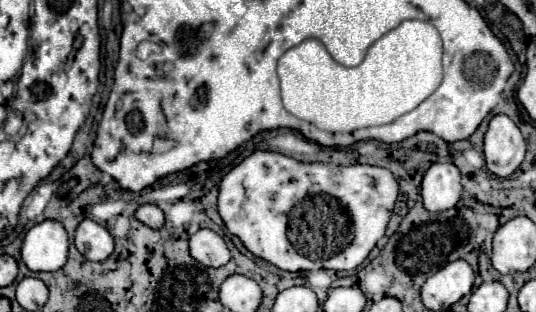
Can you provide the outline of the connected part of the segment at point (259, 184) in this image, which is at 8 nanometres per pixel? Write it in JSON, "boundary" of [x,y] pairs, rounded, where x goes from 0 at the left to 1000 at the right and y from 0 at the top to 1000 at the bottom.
{"boundary":[[[478,481],[414,571],[407,679],[459,801],[522,865],[660,865],[716,756],[739,635],[743,577],[724,538],[567,526],[519,487]]]}

